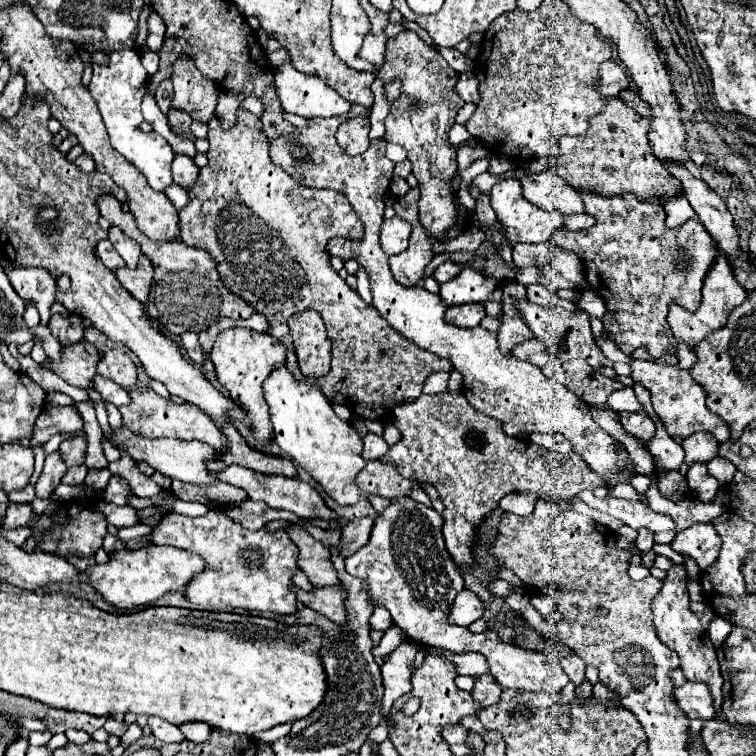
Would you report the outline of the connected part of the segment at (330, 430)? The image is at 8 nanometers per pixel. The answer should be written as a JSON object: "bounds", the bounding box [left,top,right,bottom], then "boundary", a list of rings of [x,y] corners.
{"bounds":[264,364,366,506],"boundary":[[[280,364],[264,382],[264,396],[270,408],[276,444],[298,462],[320,486],[342,506],[356,504],[360,490],[354,482],[356,474],[366,466],[362,456],[362,438],[356,428],[338,418],[330,400],[320,386],[298,382],[286,364]]]}

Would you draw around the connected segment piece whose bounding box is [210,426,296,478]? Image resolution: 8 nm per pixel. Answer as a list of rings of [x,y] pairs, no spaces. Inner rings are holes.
[[[222,426],[220,430],[224,430],[230,448],[228,454],[220,454],[220,458],[210,464],[210,470],[224,470],[224,466],[238,464],[262,474],[282,474],[288,478],[296,478],[296,466],[292,464],[292,460],[282,456],[270,456],[252,448],[234,426]]]

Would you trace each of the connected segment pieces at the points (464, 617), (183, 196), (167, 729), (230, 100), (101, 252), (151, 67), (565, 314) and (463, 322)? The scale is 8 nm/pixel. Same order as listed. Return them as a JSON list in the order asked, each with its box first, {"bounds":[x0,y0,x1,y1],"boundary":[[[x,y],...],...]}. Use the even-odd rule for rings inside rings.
[{"bounds":[450,590,484,626],"boundary":[[[462,590],[450,610],[450,622],[460,624],[460,626],[470,626],[484,614],[484,602],[472,592],[472,590]]]},{"bounds":[164,184,190,210],"boundary":[[[176,184],[168,186],[168,190],[164,190],[164,194],[170,198],[170,202],[172,202],[178,210],[182,210],[184,206],[190,204],[190,196],[188,196],[188,192],[186,192],[184,188],[176,186]]]},{"bounds":[148,716,184,742],"boundary":[[[150,716],[148,718],[148,726],[152,728],[154,736],[160,738],[162,742],[182,742],[184,740],[184,734],[180,732],[180,726],[172,724],[172,722],[164,720],[164,718]]]},{"bounds":[216,92,242,128],"boundary":[[[220,92],[216,114],[218,114],[218,120],[222,122],[224,128],[230,128],[230,126],[236,124],[236,110],[240,108],[240,104],[242,104],[240,96],[234,96],[234,94],[228,94],[228,92]]]},{"bounds":[96,240,126,270],"boundary":[[[100,240],[98,246],[96,246],[96,250],[98,250],[98,256],[100,256],[100,260],[104,262],[104,266],[108,266],[110,270],[116,270],[116,268],[126,266],[126,262],[120,258],[120,254],[116,254],[112,242]]]},{"bounds":[142,52,158,76],"boundary":[[[144,52],[142,54],[142,64],[144,64],[144,68],[148,70],[148,74],[152,76],[156,70],[158,70],[158,54],[156,52]]]},{"bounds":[516,298,616,378],"boundary":[[[528,298],[518,300],[516,302],[516,310],[520,312],[520,316],[524,318],[524,322],[532,330],[534,336],[538,336],[540,340],[544,340],[544,344],[548,346],[548,350],[550,350],[552,356],[562,358],[562,360],[582,358],[592,368],[596,368],[600,374],[610,376],[610,378],[616,378],[616,372],[612,368],[612,360],[606,358],[602,354],[602,350],[598,348],[598,344],[594,340],[594,334],[590,330],[590,316],[584,310],[570,312],[570,310],[560,308],[560,306],[540,306],[540,304],[530,302]]]},{"bounds":[446,304,486,328],"boundary":[[[458,304],[458,306],[452,306],[448,308],[448,314],[446,314],[448,322],[456,324],[456,326],[462,326],[462,328],[474,328],[474,326],[480,326],[480,322],[486,318],[486,308],[484,304]]]}]

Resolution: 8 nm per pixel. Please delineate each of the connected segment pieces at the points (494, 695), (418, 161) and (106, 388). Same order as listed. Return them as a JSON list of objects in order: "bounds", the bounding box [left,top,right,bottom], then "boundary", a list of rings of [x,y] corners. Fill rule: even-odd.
[{"bounds":[472,674,502,708],"boundary":[[[492,674],[478,676],[478,682],[476,682],[472,694],[486,708],[486,706],[492,706],[492,704],[496,704],[500,700],[502,686],[496,682],[496,678]]]},{"bounds":[374,30,464,238],"boundary":[[[404,30],[386,48],[386,62],[380,70],[374,70],[384,82],[398,78],[402,82],[402,94],[392,104],[386,118],[386,140],[402,144],[408,150],[408,160],[412,162],[412,174],[420,180],[420,220],[422,226],[434,236],[442,238],[442,232],[450,228],[456,218],[456,200],[448,186],[450,178],[456,174],[456,148],[448,142],[448,132],[454,126],[458,110],[464,106],[454,92],[458,82],[458,72],[448,66],[442,54],[424,44],[416,32]]]},{"bounds":[94,376,130,406],"boundary":[[[96,376],[96,382],[94,382],[94,388],[104,396],[104,400],[116,404],[116,406],[122,406],[122,404],[128,404],[130,400],[130,390],[128,388],[122,388],[118,386],[116,382],[112,380],[106,380],[102,376]]]}]

